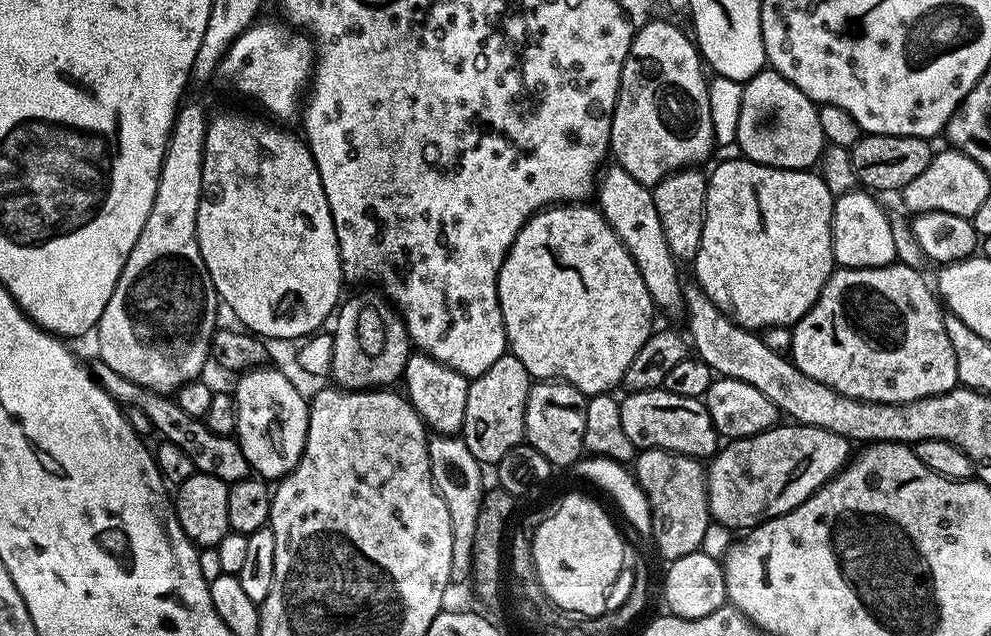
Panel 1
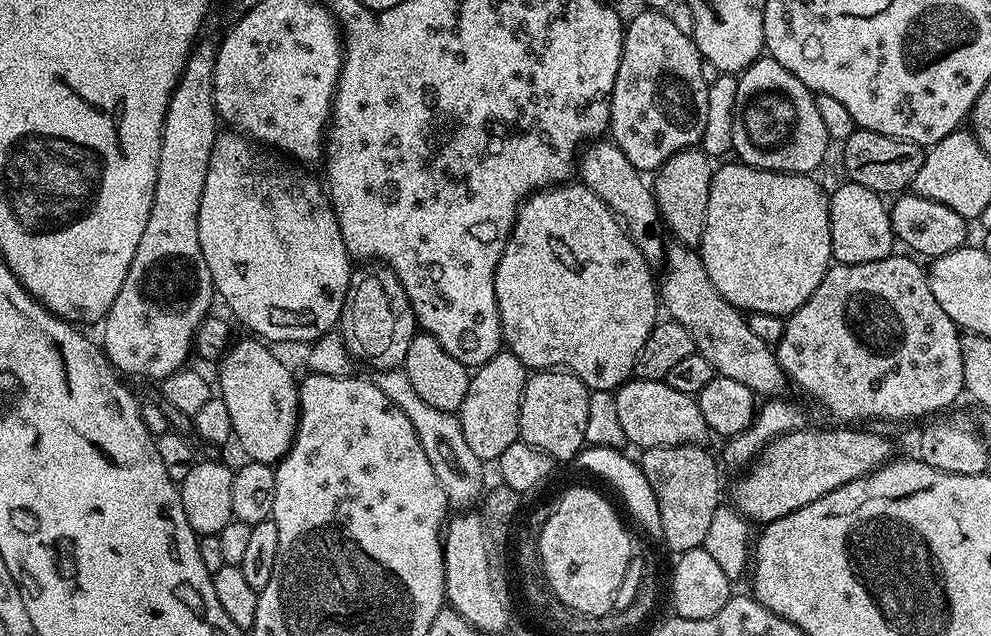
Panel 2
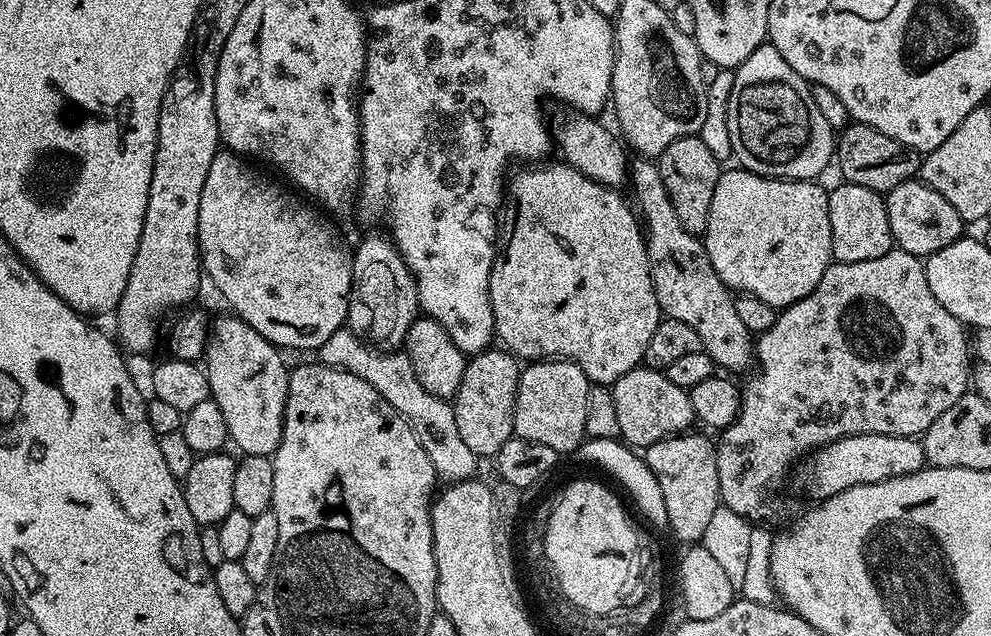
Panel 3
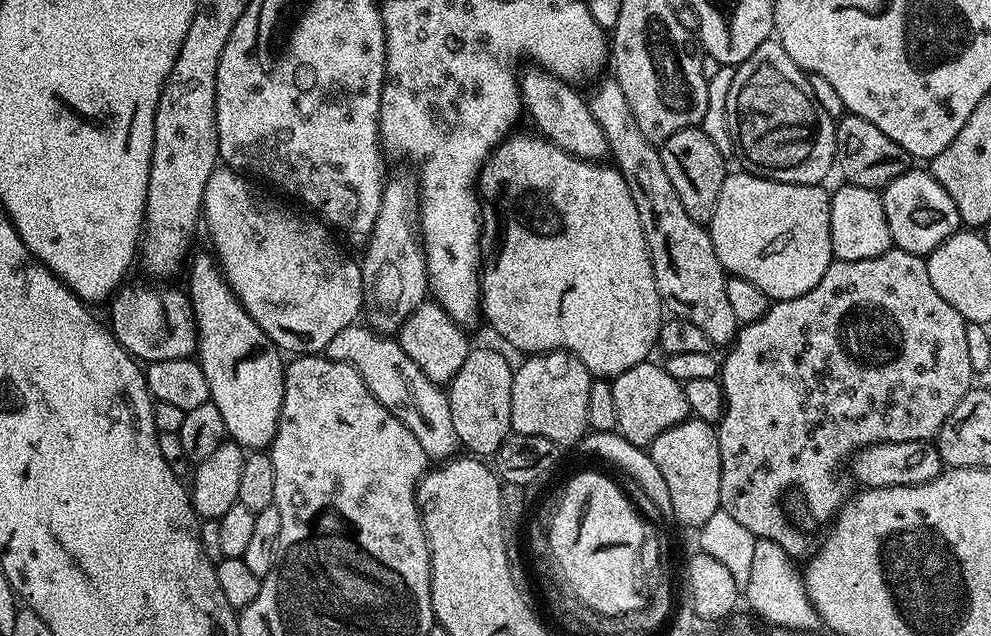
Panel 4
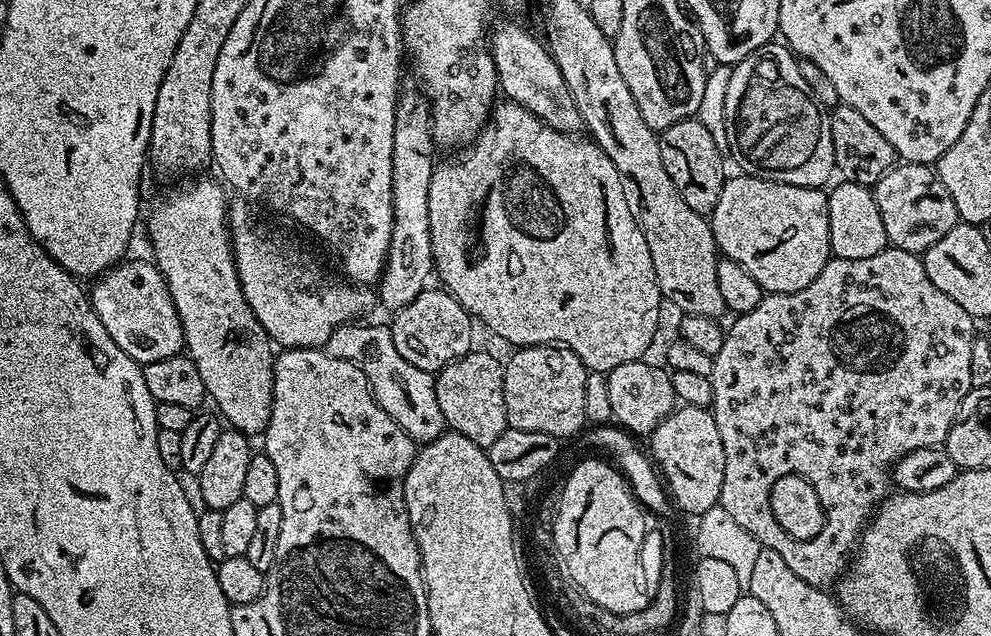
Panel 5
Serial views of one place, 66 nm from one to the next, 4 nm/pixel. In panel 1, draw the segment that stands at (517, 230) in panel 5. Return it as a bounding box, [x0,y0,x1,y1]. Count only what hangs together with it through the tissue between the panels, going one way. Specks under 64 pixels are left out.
[498,202,654,396]

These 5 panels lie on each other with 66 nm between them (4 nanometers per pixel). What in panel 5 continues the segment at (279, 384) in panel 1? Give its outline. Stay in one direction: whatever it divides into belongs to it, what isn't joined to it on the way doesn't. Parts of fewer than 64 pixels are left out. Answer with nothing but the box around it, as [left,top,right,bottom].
[149,178,274,438]

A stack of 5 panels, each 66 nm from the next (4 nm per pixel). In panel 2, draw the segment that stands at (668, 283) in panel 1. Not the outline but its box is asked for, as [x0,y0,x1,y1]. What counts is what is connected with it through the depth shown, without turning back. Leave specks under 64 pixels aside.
[578,139,666,266]

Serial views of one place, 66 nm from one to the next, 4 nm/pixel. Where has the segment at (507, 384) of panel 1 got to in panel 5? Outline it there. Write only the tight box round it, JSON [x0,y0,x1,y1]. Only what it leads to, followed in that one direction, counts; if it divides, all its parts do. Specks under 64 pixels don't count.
[435,350,508,450]

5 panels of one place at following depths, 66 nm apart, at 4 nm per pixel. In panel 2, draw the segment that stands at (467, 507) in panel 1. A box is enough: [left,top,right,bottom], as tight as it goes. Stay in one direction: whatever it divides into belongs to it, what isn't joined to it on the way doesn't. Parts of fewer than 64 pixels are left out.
[378,367,486,506]

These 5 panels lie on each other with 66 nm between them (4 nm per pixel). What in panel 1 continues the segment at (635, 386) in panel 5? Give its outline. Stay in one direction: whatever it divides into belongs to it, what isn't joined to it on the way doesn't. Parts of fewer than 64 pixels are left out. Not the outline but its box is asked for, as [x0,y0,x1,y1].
[620,386,722,458]

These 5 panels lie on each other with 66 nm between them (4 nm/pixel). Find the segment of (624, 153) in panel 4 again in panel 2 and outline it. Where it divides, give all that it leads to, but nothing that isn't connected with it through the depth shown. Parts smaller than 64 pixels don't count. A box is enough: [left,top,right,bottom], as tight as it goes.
[658,242,790,398]

